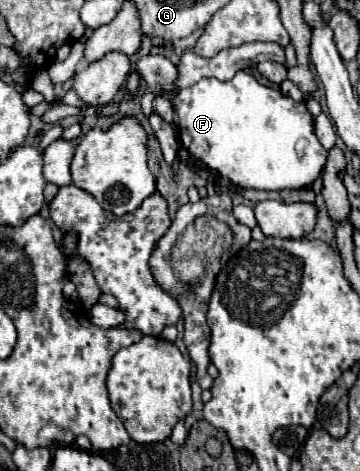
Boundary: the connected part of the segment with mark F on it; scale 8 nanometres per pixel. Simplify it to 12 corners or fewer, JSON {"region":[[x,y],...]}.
{"region":[[238,71],[172,101],[182,145],[244,189],[304,189],[306,103]]}

